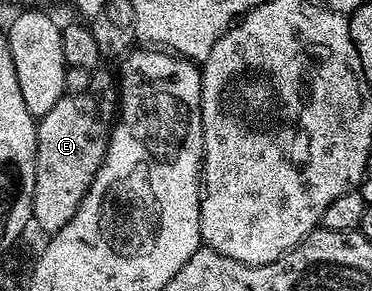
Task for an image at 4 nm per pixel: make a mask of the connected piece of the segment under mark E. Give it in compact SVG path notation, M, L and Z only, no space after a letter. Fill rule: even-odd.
M92 92L66 93L37 121L37 178L35 179L35 195L33 196L32 224L38 225L45 235L57 233L75 215L79 203L87 195L99 167L105 162L109 146L110 118L105 118L99 102L93 98Z

